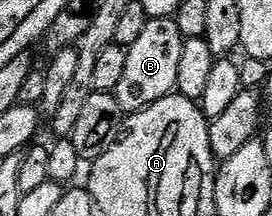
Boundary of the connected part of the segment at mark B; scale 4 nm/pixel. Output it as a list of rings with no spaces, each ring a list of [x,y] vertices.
[[[176,17],[150,18],[135,44],[126,49],[123,76],[115,91],[122,112],[126,115],[136,114],[176,91],[179,59],[183,56],[185,39]]]

